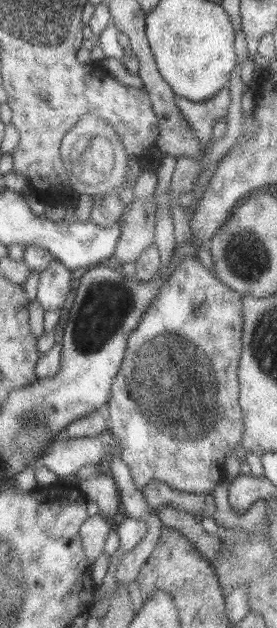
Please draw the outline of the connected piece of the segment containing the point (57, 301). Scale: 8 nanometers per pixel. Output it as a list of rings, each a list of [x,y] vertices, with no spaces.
[[[53,259],[49,266],[37,273],[38,282],[35,287],[34,300],[43,311],[59,311],[71,290],[70,269],[65,268],[57,259]]]

